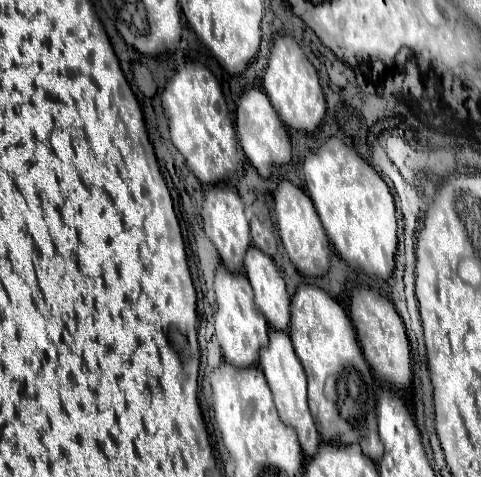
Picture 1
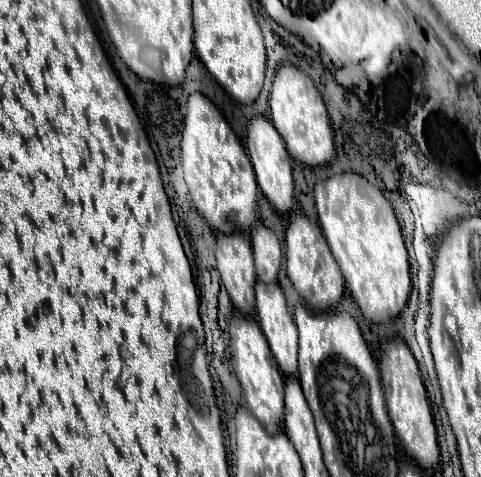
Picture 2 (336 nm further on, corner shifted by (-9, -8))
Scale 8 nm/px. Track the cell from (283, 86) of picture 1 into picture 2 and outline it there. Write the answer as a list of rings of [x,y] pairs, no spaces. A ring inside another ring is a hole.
[[[292,64],[280,66],[276,70],[276,80],[272,84],[268,104],[270,104],[270,120],[284,138],[288,154],[294,160],[300,160],[302,164],[308,166],[324,166],[332,160],[334,136],[332,136],[328,110],[308,74],[304,74]]]

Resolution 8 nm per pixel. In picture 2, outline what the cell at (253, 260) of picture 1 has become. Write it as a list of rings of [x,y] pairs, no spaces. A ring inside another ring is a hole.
[[[276,282],[256,284],[256,314],[278,368],[286,378],[296,376],[298,332],[292,316],[288,314],[284,294]]]

